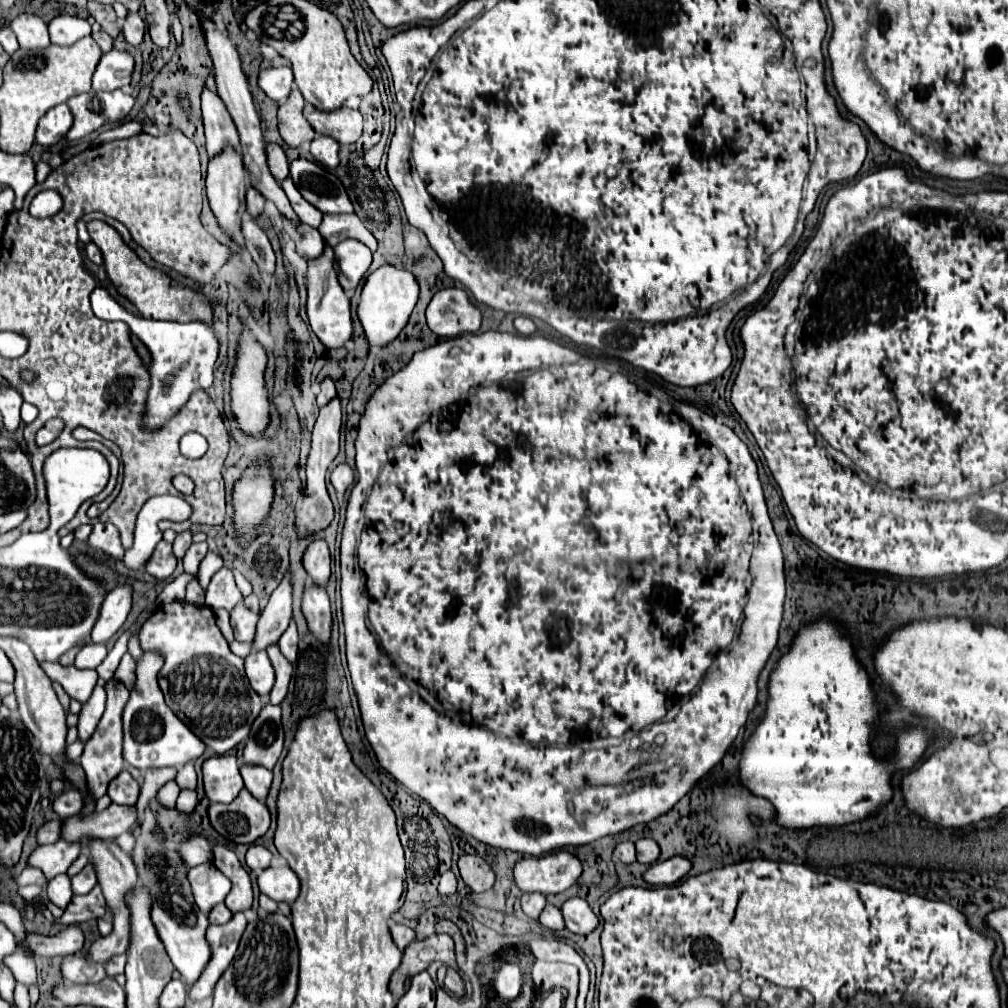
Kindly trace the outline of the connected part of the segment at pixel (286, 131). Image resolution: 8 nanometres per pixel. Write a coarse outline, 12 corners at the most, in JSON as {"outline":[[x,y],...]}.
{"outline":[[293,88],[279,106],[279,134],[291,148],[311,142],[301,114],[303,94]]}

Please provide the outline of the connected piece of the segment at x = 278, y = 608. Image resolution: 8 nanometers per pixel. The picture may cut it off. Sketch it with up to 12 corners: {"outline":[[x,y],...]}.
{"outline":[[287,570],[257,624],[255,648],[277,642],[291,622],[293,586]]}

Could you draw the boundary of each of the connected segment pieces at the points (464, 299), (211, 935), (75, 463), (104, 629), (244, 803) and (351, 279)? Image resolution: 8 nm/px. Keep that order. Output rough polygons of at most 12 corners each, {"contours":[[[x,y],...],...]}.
{"contours":[[[443,288],[427,306],[437,336],[477,332],[481,312],[465,290]],[[243,912],[231,922],[207,928],[213,950],[201,980],[189,990],[203,1000],[231,964],[245,932]],[[97,450],[45,460],[49,526],[65,526],[109,480]],[[117,584],[101,606],[91,632],[107,642],[127,620],[133,602],[131,584]],[[247,788],[231,804],[211,804],[213,828],[253,844],[271,812]],[[359,240],[333,248],[343,290],[351,292],[371,266],[371,250]]]}

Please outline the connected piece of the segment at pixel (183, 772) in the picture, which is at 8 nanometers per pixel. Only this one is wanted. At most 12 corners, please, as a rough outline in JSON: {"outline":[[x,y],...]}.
{"outline":[[185,764],[177,774],[179,788],[197,786],[193,764]]}

